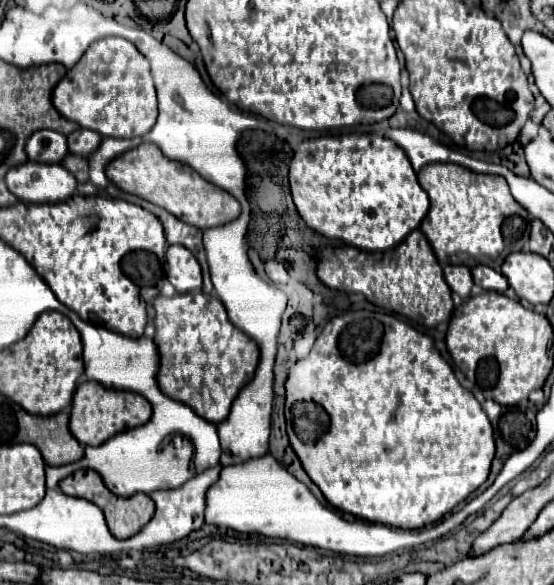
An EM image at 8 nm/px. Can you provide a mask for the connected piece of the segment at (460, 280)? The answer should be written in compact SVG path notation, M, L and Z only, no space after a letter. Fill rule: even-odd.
M446 265L444 267L444 277L446 277L446 283L448 287L458 293L462 299L466 299L470 295L470 289L472 289L472 275L470 275L470 269L468 267L456 267L456 265Z

